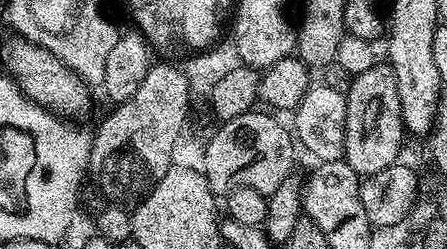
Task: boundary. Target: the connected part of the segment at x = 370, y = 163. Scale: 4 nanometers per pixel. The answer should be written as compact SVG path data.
M379 63L373 65L368 71L364 71L364 75L353 78L351 89L346 93L346 122L344 123L344 159L348 163L348 167L352 167L352 171L356 171L359 178L368 175L376 175L376 171L384 171L384 167L392 167L401 157L402 153L402 137L404 138L404 130L402 127L402 116L400 115L400 99L396 91L396 75L394 69L389 63Z

